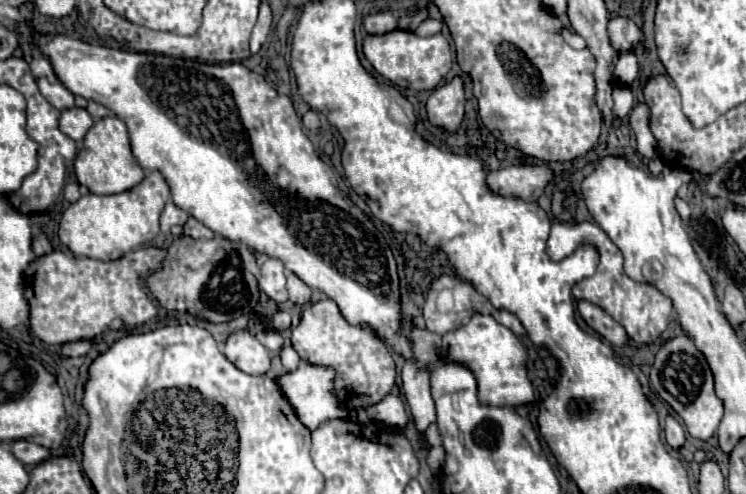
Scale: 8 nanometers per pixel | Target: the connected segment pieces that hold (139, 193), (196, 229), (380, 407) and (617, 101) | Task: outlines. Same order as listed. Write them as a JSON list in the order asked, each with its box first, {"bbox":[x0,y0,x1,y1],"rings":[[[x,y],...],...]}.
[{"bbox":[58,172,170,262],"rings":[[[148,172],[148,176],[138,186],[120,194],[86,194],[78,202],[70,204],[68,210],[62,214],[58,238],[64,246],[72,250],[74,256],[86,256],[104,262],[118,260],[124,254],[136,250],[146,242],[152,242],[158,236],[158,218],[168,198],[170,188],[160,172]]]},{"bbox":[184,218,214,238],"rings":[[[188,218],[188,222],[184,224],[184,234],[192,238],[214,238],[214,232],[206,228],[202,222],[198,222],[196,218]]]},{"bbox":[354,394,410,428],"rings":[[[388,394],[378,404],[372,404],[368,408],[360,408],[358,412],[354,412],[354,420],[358,420],[360,424],[378,420],[378,422],[384,422],[384,424],[390,424],[390,426],[404,428],[408,424],[410,416],[408,416],[402,400],[394,394]]]},{"bbox":[612,84,634,118],"rings":[[[616,84],[614,90],[612,90],[612,96],[614,96],[614,110],[612,112],[616,116],[620,116],[620,118],[628,116],[632,112],[632,108],[634,108],[632,90],[628,86],[624,86],[624,84]]]}]

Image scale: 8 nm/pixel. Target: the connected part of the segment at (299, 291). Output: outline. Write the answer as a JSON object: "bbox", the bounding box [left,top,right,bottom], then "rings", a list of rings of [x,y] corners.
{"bbox":[288,272,310,306],"rings":[[[288,272],[288,292],[290,292],[290,300],[298,306],[304,306],[310,302],[310,288],[292,272]]]}

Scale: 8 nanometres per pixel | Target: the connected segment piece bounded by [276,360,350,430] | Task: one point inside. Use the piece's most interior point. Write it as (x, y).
(310, 389)

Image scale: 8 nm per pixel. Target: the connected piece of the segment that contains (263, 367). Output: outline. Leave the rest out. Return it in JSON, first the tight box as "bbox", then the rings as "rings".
{"bbox":[224,330,270,376],"rings":[[[238,330],[228,336],[224,344],[224,356],[242,372],[260,376],[270,368],[268,350],[260,344],[260,340],[248,330]]]}

